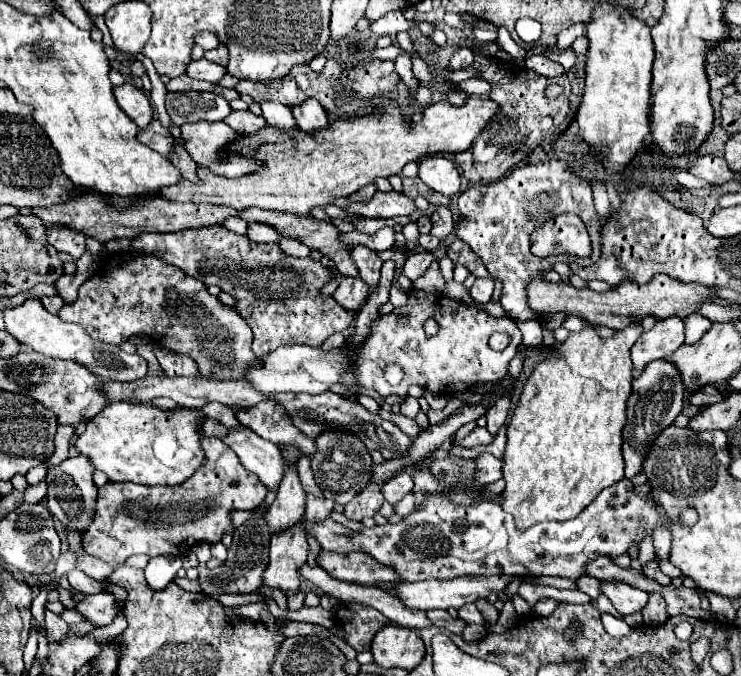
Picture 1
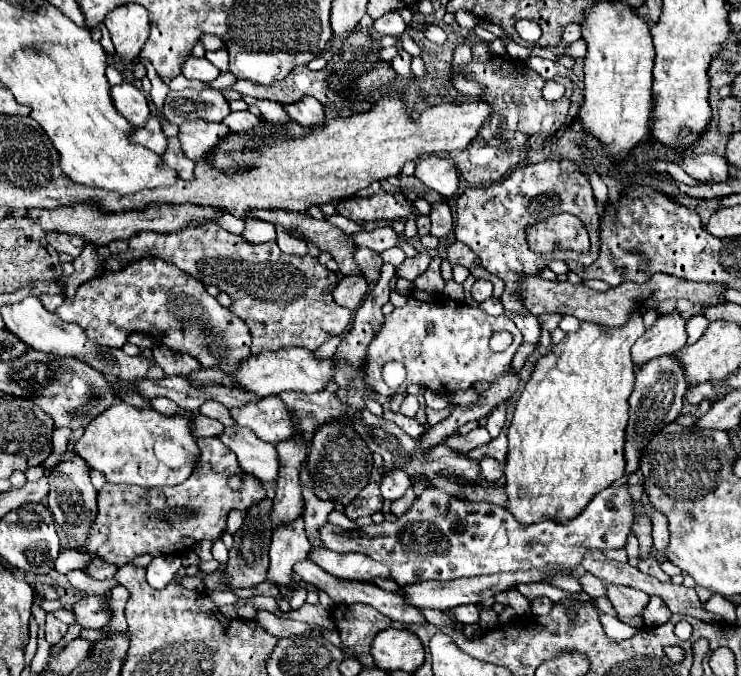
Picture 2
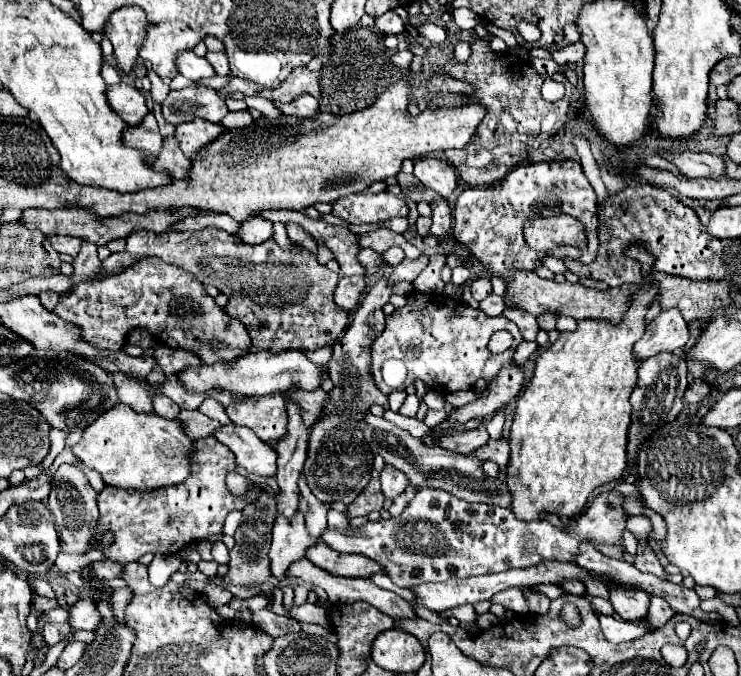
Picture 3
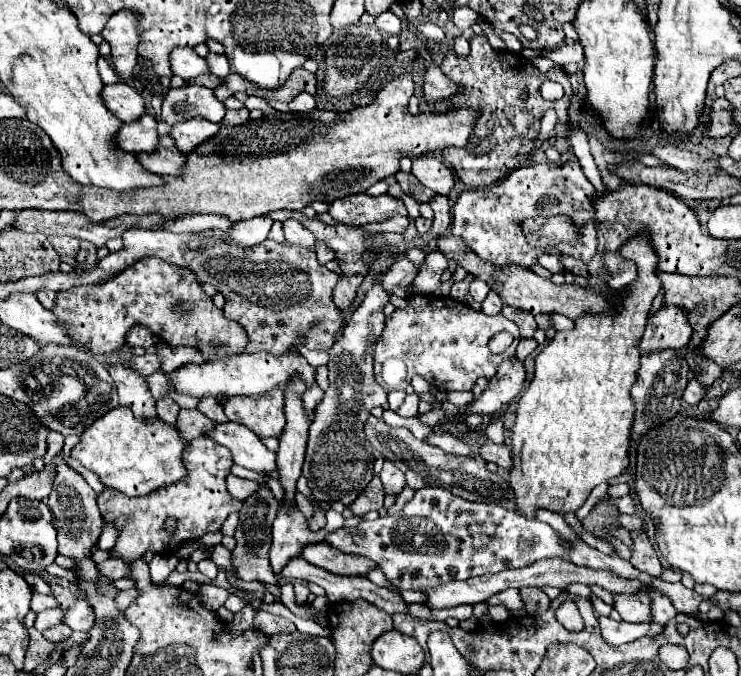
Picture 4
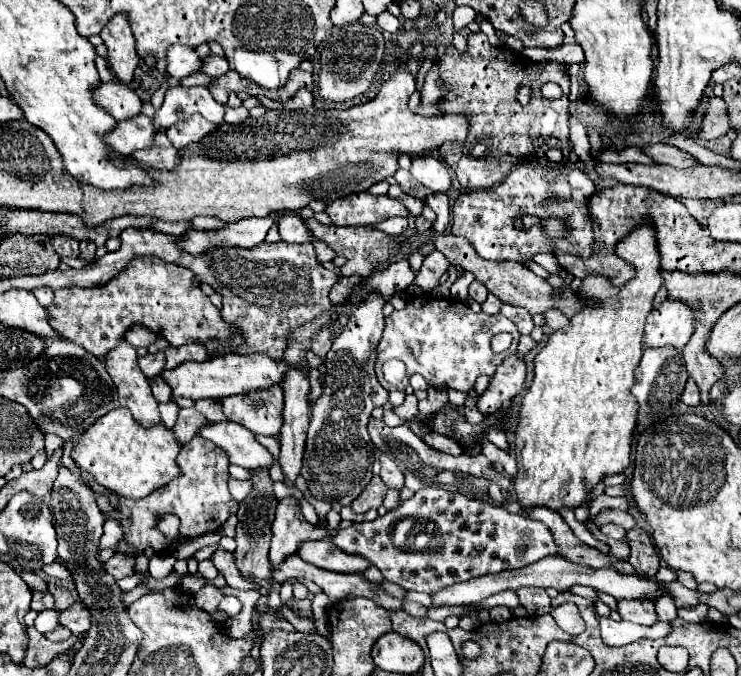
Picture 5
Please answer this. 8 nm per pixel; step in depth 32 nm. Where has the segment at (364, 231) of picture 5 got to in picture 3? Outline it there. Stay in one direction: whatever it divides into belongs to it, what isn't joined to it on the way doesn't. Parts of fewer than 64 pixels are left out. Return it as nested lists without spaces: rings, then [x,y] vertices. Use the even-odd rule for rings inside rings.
[[[264,210],[258,212],[258,216],[262,216],[264,220],[270,222],[282,222],[284,226],[294,222],[298,226],[302,226],[302,230],[306,230],[316,244],[326,246],[332,254],[334,260],[340,264],[340,274],[342,276],[354,276],[354,274],[364,274],[364,268],[360,268],[360,262],[356,260],[356,252],[360,250],[356,234],[352,234],[346,228],[340,226],[332,226],[324,220],[314,220],[310,216],[306,216],[304,212],[276,212],[276,210]]]

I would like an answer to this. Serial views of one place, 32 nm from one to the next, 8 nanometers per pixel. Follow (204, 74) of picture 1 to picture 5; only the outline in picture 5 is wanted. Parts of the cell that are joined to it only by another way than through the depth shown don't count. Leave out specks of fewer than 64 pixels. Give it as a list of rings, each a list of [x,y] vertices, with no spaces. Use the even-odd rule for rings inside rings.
[[[172,46],[168,50],[168,74],[176,76],[176,78],[186,78],[192,74],[202,72],[202,58],[198,58],[198,54],[188,48],[188,46]]]

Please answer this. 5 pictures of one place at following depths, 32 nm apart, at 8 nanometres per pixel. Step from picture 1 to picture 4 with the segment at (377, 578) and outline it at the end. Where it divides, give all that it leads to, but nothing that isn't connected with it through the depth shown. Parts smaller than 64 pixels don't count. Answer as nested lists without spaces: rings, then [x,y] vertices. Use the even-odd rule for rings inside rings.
[[[316,542],[310,544],[310,548],[304,548],[304,558],[310,564],[316,564],[318,568],[324,568],[340,576],[366,576],[374,568],[378,568],[376,564],[372,564],[372,560],[358,554],[352,556],[352,554],[336,552],[336,548],[332,548],[326,542]]]

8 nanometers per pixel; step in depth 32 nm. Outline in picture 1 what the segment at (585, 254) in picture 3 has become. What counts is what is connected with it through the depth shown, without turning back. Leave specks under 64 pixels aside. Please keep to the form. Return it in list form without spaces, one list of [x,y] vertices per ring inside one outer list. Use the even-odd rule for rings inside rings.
[[[558,160],[516,168],[492,184],[470,184],[458,198],[458,210],[462,218],[458,224],[458,238],[464,240],[480,256],[486,270],[502,282],[500,304],[504,306],[506,314],[512,320],[540,320],[540,314],[534,312],[528,304],[528,284],[532,280],[540,280],[542,274],[552,270],[556,262],[556,258],[536,260],[536,256],[532,256],[530,236],[534,230],[538,230],[558,214],[572,212],[586,224],[586,230],[592,238],[594,256],[590,260],[564,258],[564,262],[590,266],[600,258],[602,252],[600,250],[602,224],[594,212],[590,184],[578,178],[576,174],[572,174],[572,170]]]

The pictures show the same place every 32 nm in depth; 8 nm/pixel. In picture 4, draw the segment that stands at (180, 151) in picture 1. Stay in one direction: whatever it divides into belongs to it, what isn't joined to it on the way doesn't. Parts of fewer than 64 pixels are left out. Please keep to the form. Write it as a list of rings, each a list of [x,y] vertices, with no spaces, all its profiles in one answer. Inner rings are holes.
[[[160,136],[160,148],[154,154],[140,154],[140,160],[144,168],[156,172],[156,174],[170,174],[170,176],[182,176],[182,168],[186,164],[186,156],[176,148],[176,142],[172,136]]]

